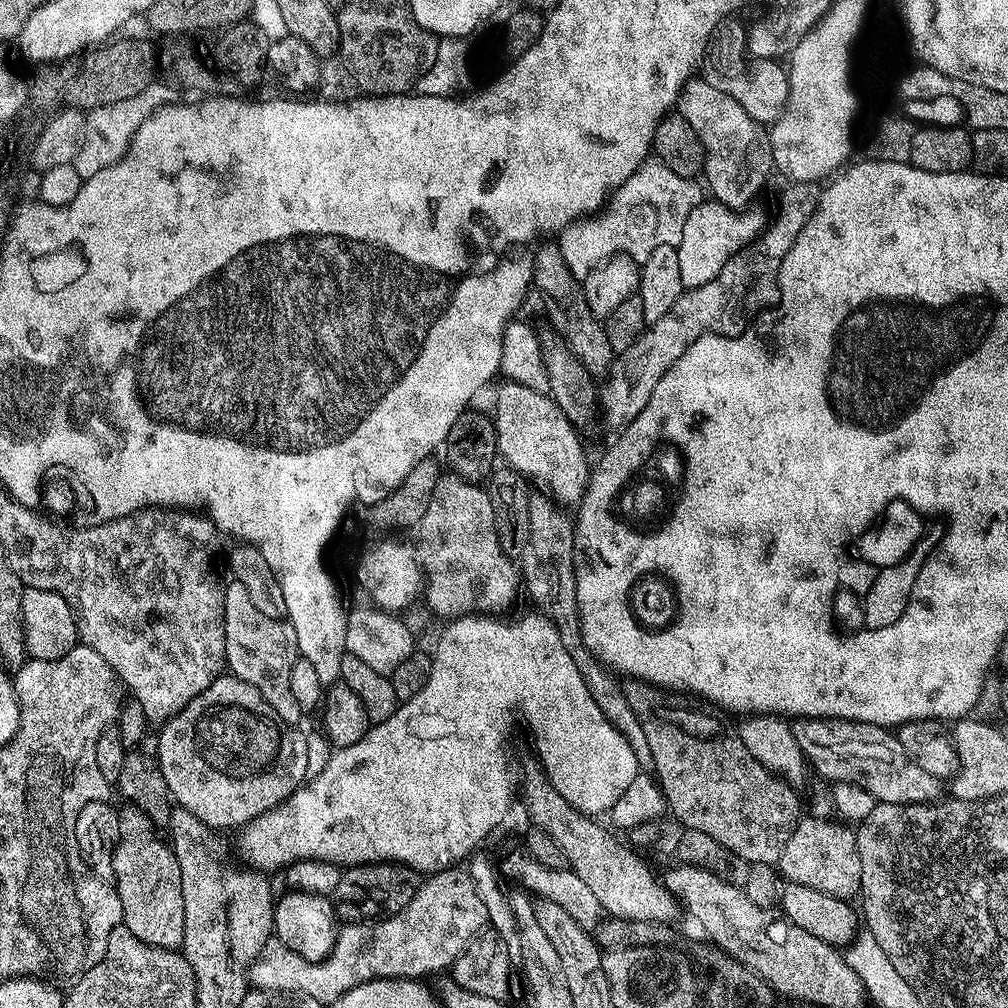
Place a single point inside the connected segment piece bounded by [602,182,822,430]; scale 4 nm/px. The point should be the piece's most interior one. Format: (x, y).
(721, 308)

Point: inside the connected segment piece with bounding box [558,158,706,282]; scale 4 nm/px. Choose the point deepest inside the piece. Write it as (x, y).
(650, 209)

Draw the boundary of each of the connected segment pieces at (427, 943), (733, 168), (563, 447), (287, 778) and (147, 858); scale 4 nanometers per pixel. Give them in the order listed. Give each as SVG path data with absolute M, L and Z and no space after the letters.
M453 866L442 872L433 872L421 883L418 894L397 916L385 916L371 922L348 922L336 933L336 945L325 960L317 964L302 958L302 954L294 954L290 946L286 946L275 938L268 940L252 964L250 980L261 992L283 992L293 996L314 998L314 1002L322 1002L330 1006L342 998L354 986L362 986L371 980L390 980L393 978L428 978L431 972L451 969L457 958L464 953L464 948L477 935L485 931L488 924L487 912L482 906L469 873Z
M693 78L688 81L687 87L684 88L684 96L678 106L678 112L686 122L690 122L690 130L698 134L702 146L708 152L702 176L703 179L708 179L706 188L711 199L725 204L728 208L747 209L749 207L747 204L767 186L768 179L774 176L772 151L768 137L769 129L765 125L757 124L754 118L738 104L736 97L710 86L703 78Z
M504 382L504 385L496 392L496 447L503 463L520 473L525 480L536 484L548 496L557 500L555 503L579 505L588 489L588 477L590 475L590 460L584 457L584 448L580 445L581 433L562 414L559 406L552 401L551 395L538 393L528 386L513 382Z
M222 674L210 686L206 686L206 690L202 690L202 694L194 697L182 711L171 716L169 720L163 721L161 728L164 729L160 732L160 741L156 744L154 756L162 770L162 778L166 778L168 795L179 807L190 810L190 814L194 814L194 818L206 822L206 826L210 826L211 828L217 830L225 830L224 828L243 829L254 818L258 818L262 814L274 810L283 800L289 800L302 787L305 781L308 780L305 733L280 721L274 714L274 710L270 710L266 698L262 698L262 694L258 694L258 690L254 690L254 686L242 682L238 677L231 674Z
M135 810L120 812L120 837L114 852L114 887L122 902L124 925L134 938L154 948L176 950L184 943L186 914L182 906L182 870L171 847L156 838L157 831Z

